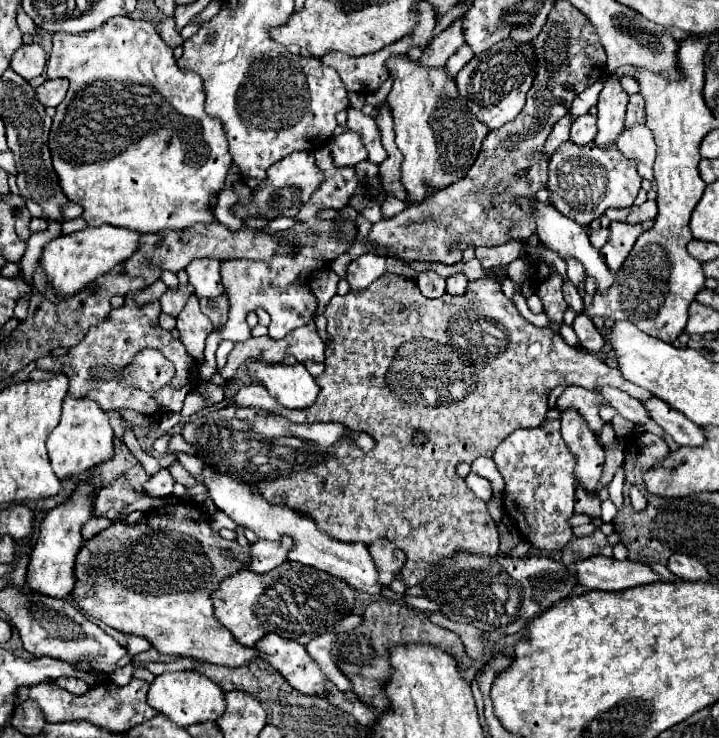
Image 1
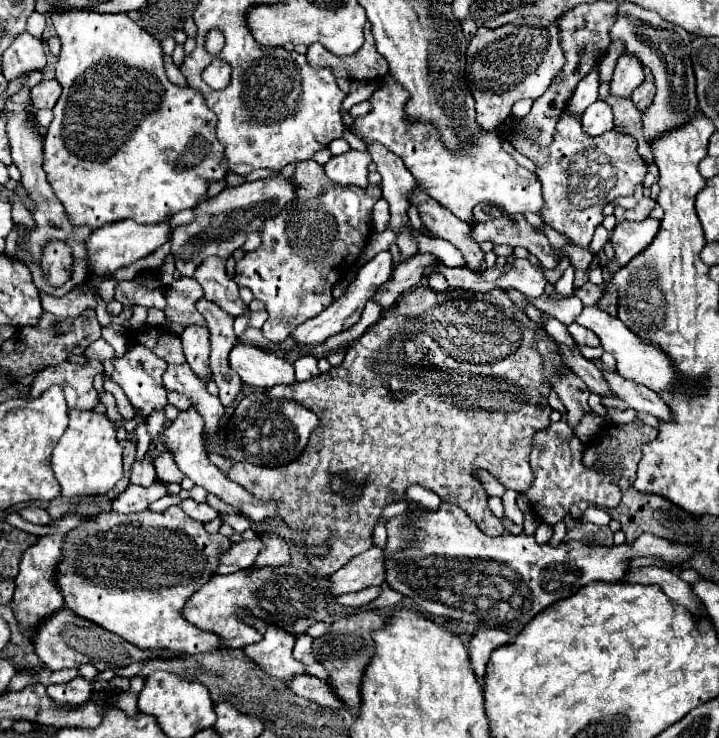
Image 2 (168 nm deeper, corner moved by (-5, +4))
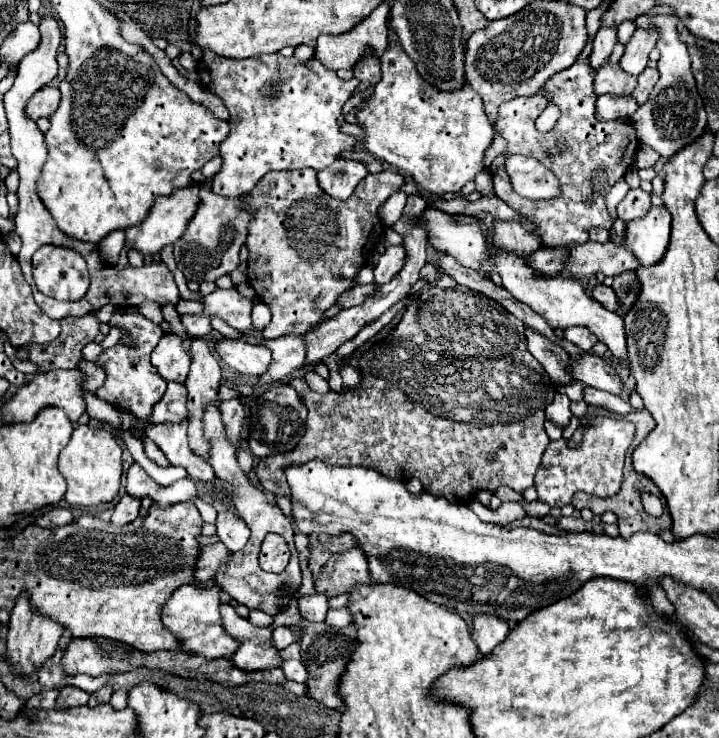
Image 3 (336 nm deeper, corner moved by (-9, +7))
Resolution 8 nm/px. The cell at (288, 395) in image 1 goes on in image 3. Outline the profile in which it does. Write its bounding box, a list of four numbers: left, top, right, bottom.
[216,339,272,379]

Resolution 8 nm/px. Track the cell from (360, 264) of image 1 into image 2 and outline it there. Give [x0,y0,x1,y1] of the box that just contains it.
[292,252,392,346]

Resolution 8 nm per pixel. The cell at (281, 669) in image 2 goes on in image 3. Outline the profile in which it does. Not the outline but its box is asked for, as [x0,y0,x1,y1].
[220,605,282,671]

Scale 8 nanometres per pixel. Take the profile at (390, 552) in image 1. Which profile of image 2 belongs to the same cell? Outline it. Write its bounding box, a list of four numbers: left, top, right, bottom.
[330,546,384,596]

